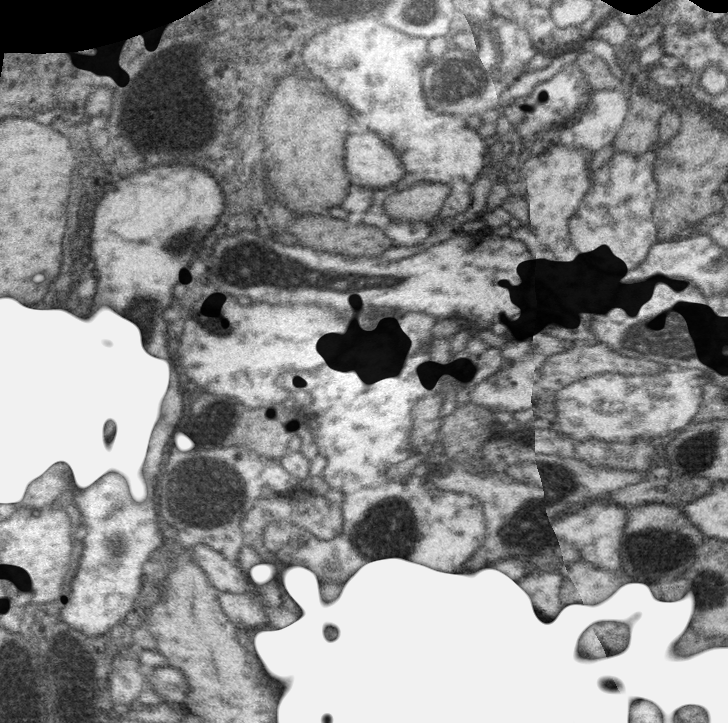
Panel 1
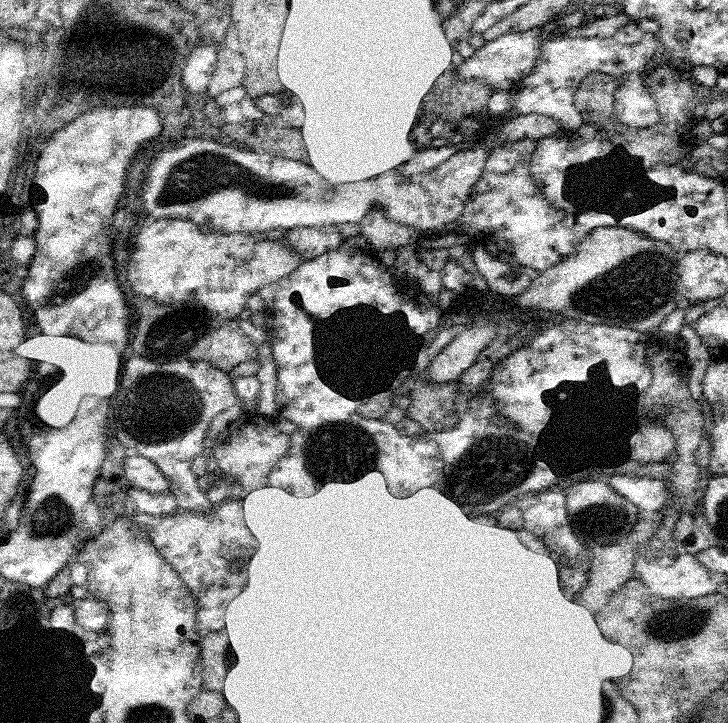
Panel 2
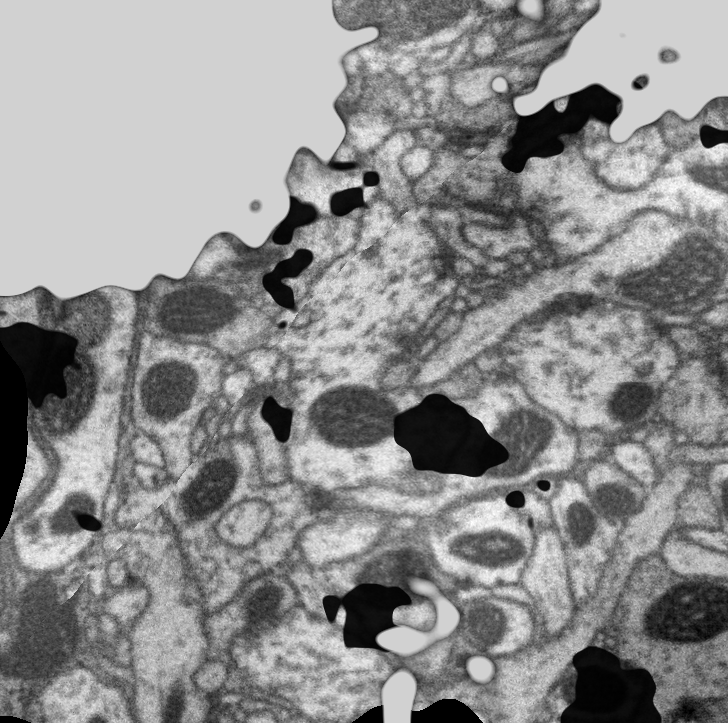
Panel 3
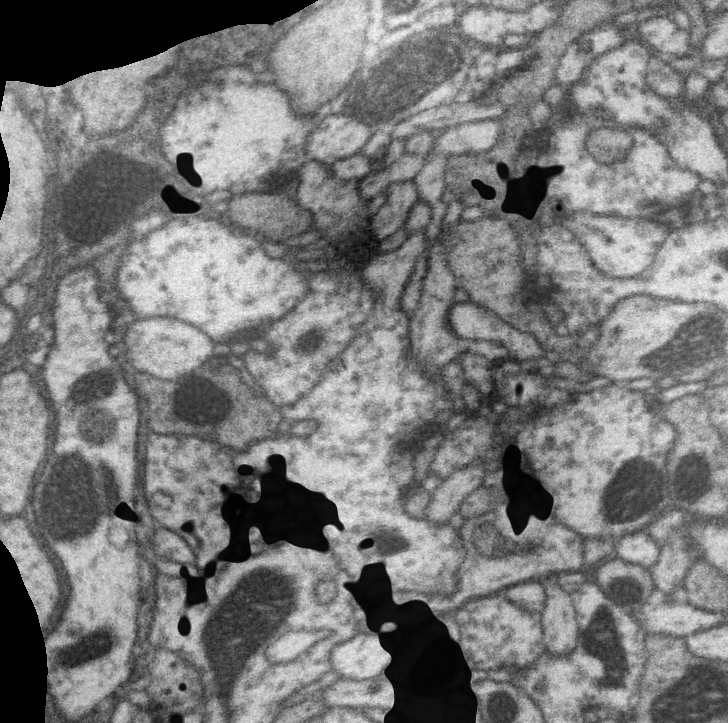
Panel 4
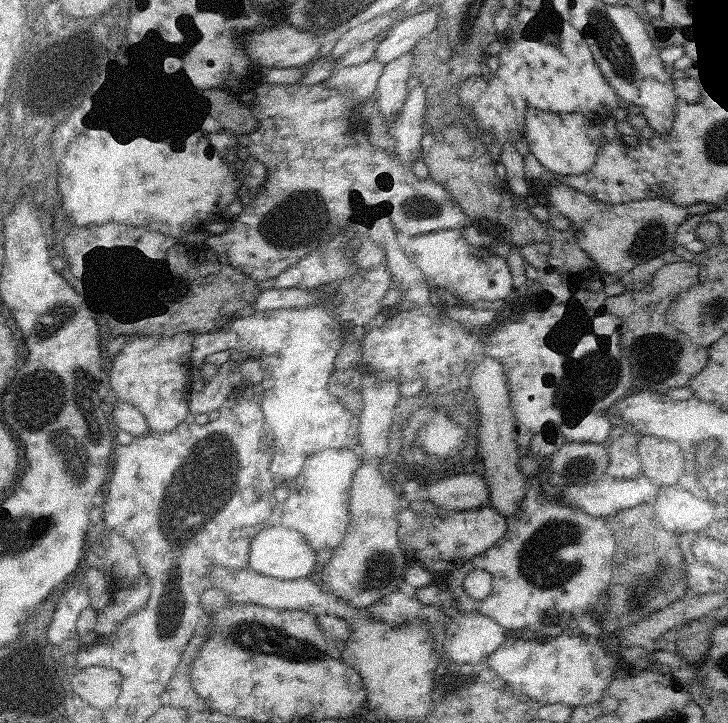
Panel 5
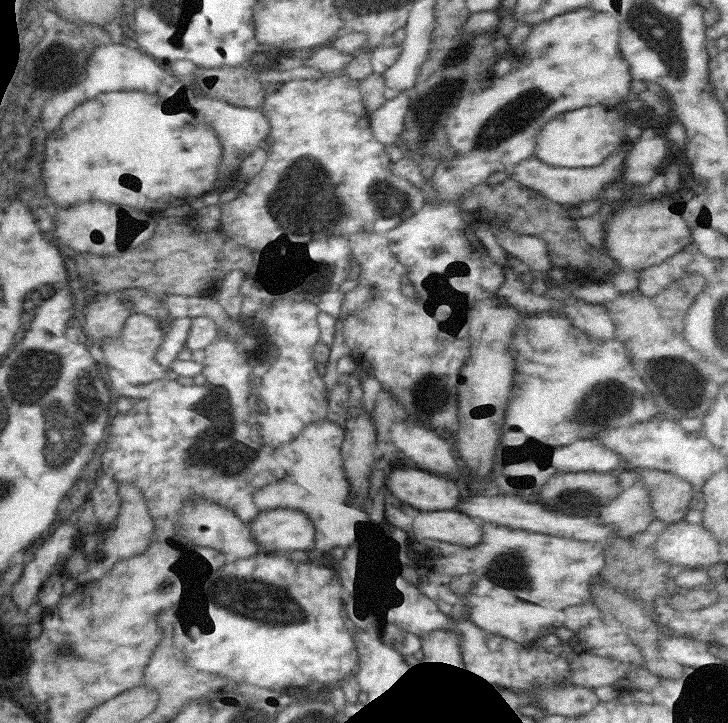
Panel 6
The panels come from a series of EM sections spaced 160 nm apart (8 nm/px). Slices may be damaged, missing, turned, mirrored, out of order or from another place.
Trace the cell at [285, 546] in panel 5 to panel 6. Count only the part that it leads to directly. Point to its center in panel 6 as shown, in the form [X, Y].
[289, 528]

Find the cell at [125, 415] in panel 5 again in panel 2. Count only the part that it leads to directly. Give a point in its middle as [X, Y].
[142, 473]

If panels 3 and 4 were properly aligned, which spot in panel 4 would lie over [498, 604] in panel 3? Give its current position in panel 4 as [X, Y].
[516, 686]

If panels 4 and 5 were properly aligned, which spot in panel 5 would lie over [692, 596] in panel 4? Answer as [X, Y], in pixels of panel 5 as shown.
[654, 467]

